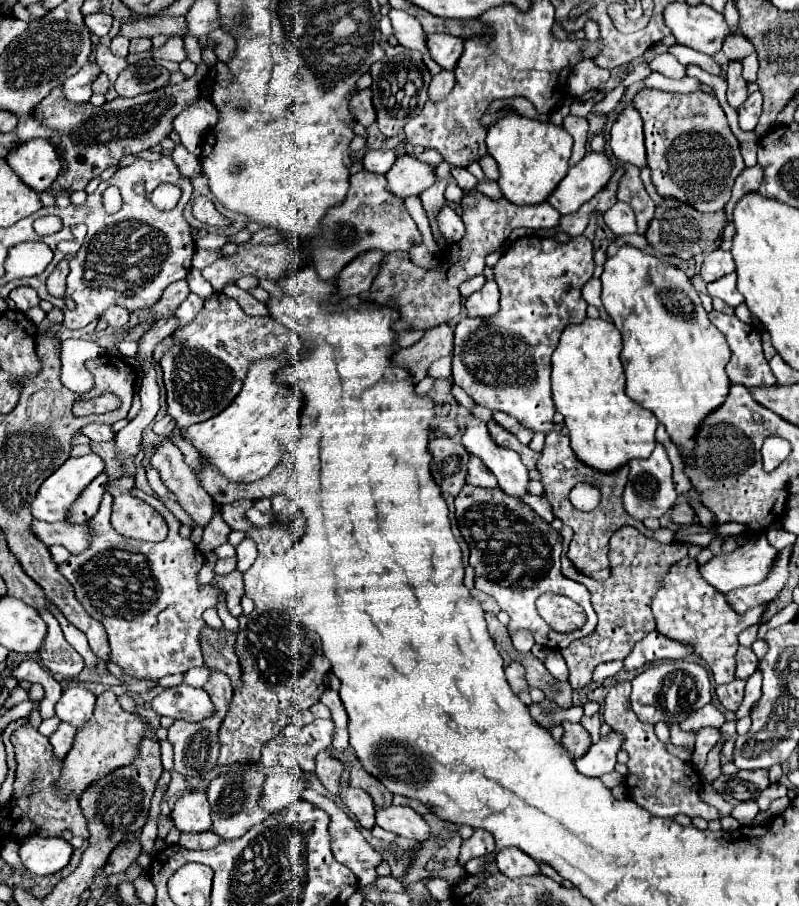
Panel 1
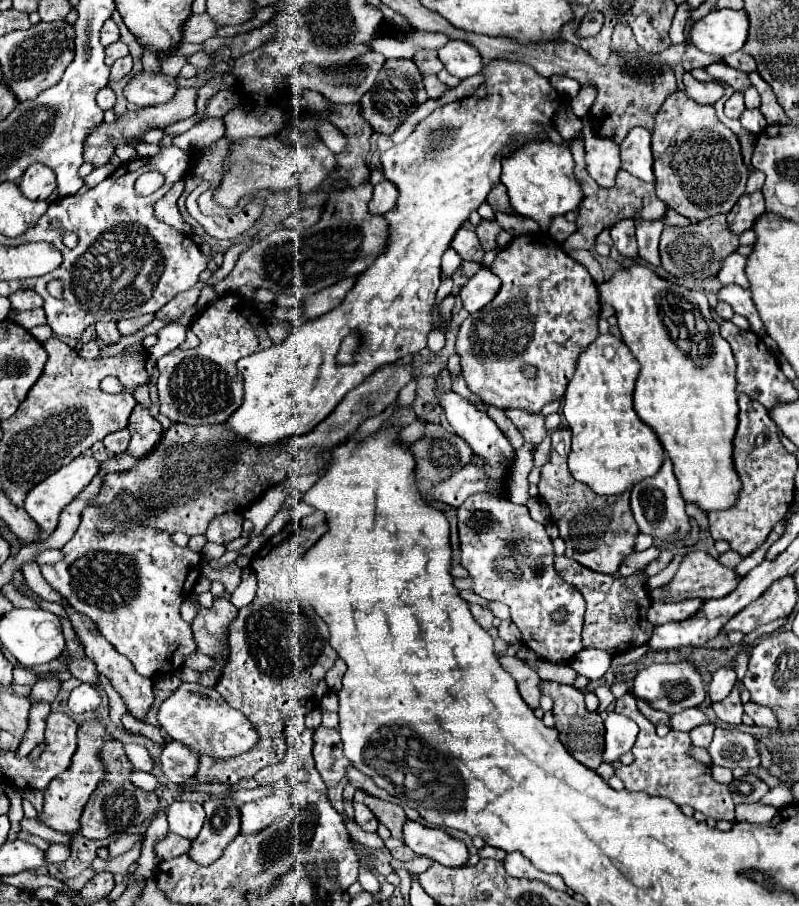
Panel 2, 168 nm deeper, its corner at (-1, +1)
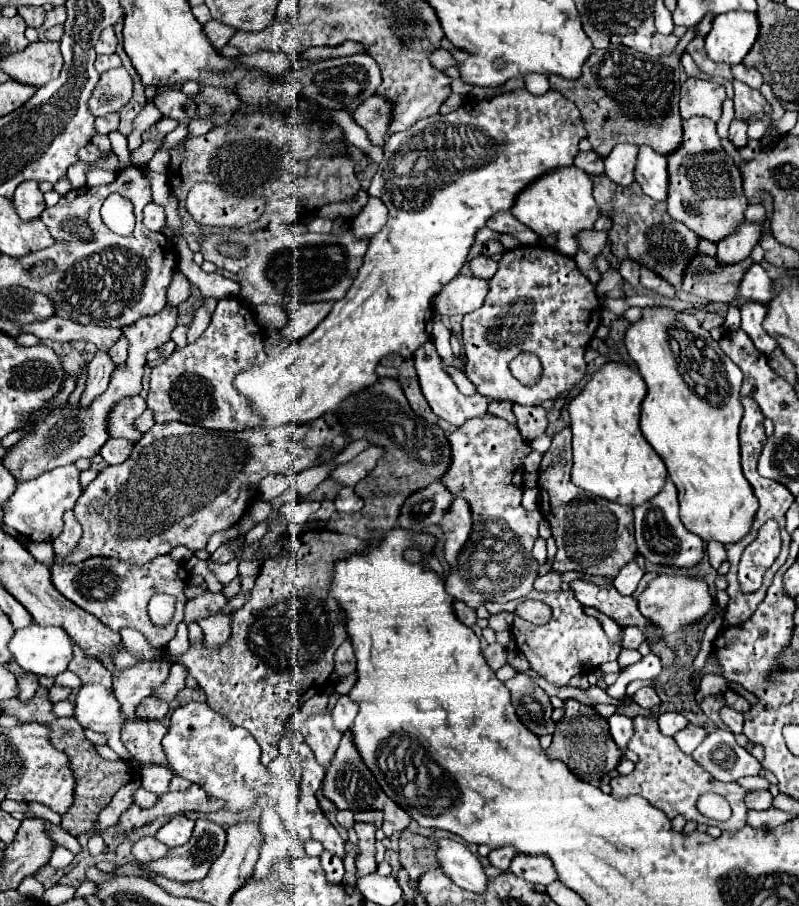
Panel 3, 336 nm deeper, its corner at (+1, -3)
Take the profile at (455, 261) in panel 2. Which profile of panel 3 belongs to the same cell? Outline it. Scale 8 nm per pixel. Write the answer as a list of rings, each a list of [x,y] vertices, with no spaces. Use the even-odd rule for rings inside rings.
[[[435,312],[435,314],[433,314],[433,340],[435,340],[435,346],[437,346],[439,356],[443,358],[443,362],[445,362],[447,366],[453,366],[453,368],[465,372],[465,364],[459,362],[459,360],[453,356],[453,352],[451,352],[451,346],[449,346],[451,332],[449,332],[443,324],[439,324],[439,322],[441,322],[441,316]]]

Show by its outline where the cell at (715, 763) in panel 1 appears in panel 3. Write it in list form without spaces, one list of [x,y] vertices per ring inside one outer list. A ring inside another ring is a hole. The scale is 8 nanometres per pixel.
[[[747,776],[737,780],[737,783],[746,790],[769,790],[770,782],[765,778],[757,776]]]

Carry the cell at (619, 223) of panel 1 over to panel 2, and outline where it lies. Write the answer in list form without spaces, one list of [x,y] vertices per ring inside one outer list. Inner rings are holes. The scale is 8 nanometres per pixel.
[[[625,218],[617,224],[613,224],[613,228],[609,230],[611,232],[611,238],[617,246],[617,250],[623,254],[623,256],[629,256],[629,258],[635,258],[637,256],[637,240],[635,240],[635,224],[631,218]]]

